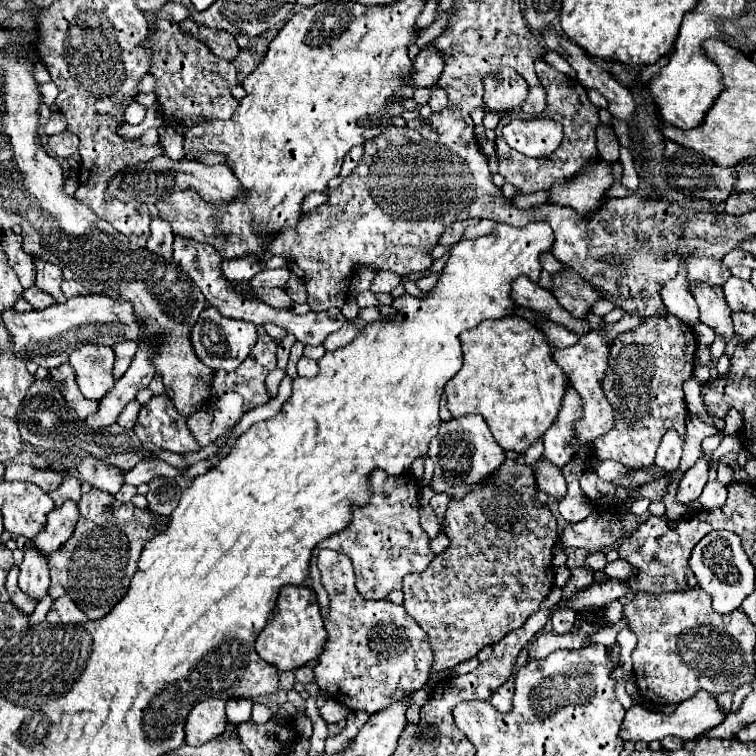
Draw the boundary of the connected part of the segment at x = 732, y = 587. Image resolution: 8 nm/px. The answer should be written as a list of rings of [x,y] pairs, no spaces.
[[[715,530],[703,536],[689,558],[691,570],[697,576],[699,586],[711,596],[713,610],[715,612],[731,612],[741,606],[741,602],[753,592],[753,580],[755,580],[755,568],[747,560],[747,554],[743,552],[741,540],[737,534],[727,530]]]

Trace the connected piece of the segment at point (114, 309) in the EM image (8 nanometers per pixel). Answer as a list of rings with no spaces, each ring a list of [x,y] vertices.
[[[87,294],[87,296],[73,296],[63,304],[53,304],[45,310],[31,310],[31,312],[3,312],[3,322],[13,338],[15,354],[23,358],[33,358],[39,366],[47,370],[57,368],[59,364],[67,362],[71,352],[83,344],[107,344],[115,346],[123,340],[139,340],[139,332],[143,324],[139,324],[139,316],[135,316],[135,308],[129,300],[113,300],[105,294]]]

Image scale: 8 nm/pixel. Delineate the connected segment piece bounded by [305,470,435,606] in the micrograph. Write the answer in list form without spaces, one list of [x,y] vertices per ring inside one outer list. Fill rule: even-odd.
[[[375,470],[369,476],[371,500],[367,504],[353,504],[353,518],[343,532],[329,536],[319,542],[321,546],[313,548],[311,554],[311,572],[305,580],[317,594],[319,606],[329,604],[329,596],[321,584],[321,574],[317,568],[317,554],[321,548],[331,548],[347,554],[353,560],[355,568],[355,586],[357,592],[367,600],[387,598],[391,592],[401,590],[401,580],[405,574],[423,572],[429,562],[435,558],[435,552],[429,546],[429,536],[419,524],[419,484],[411,476],[389,476],[383,470]]]

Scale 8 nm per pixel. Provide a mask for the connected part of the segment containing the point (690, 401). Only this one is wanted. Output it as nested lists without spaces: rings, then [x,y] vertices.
[[[693,376],[687,378],[687,382],[683,384],[683,390],[685,390],[685,402],[687,402],[687,410],[695,416],[699,416],[705,424],[711,424],[711,416],[707,416],[707,412],[703,410],[703,404],[701,404],[701,384],[699,380]]]

